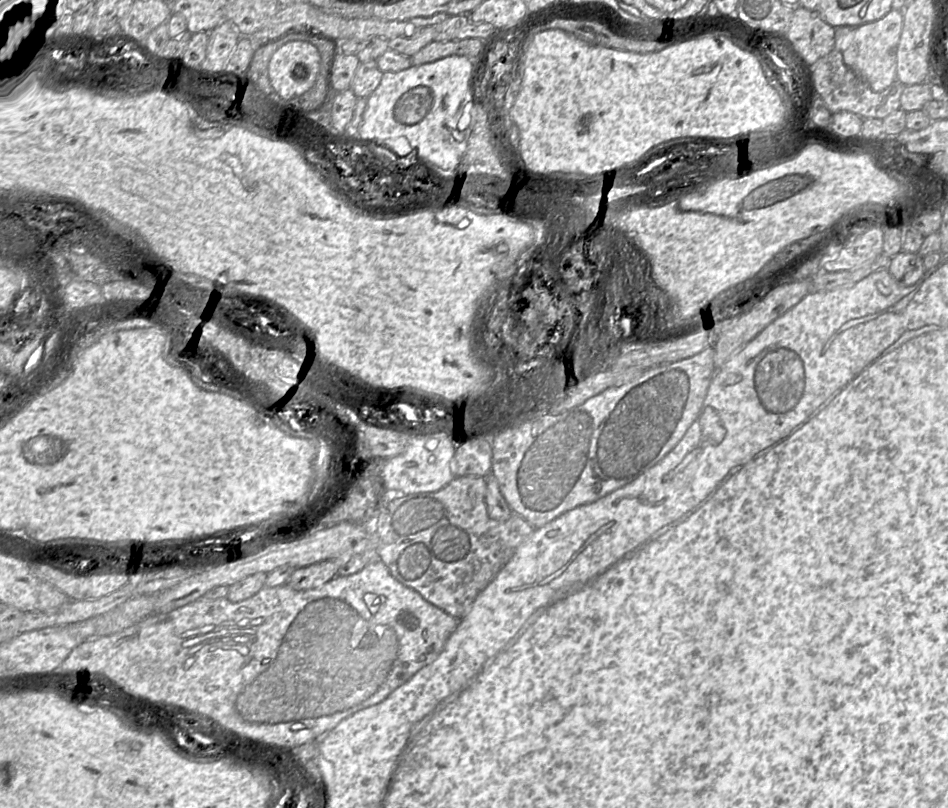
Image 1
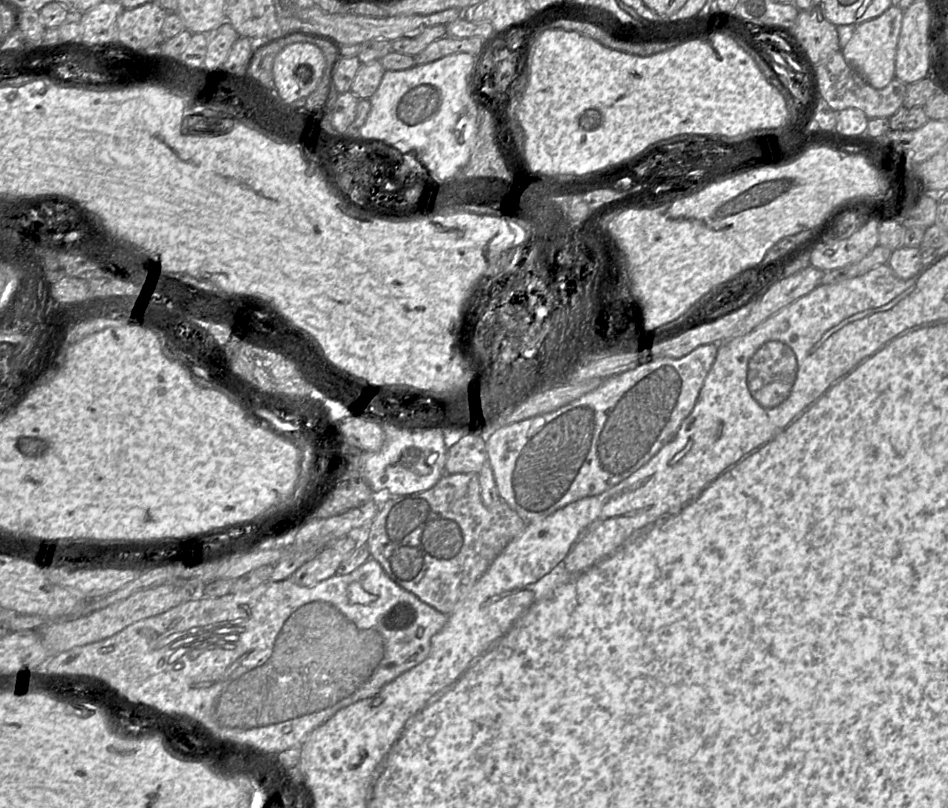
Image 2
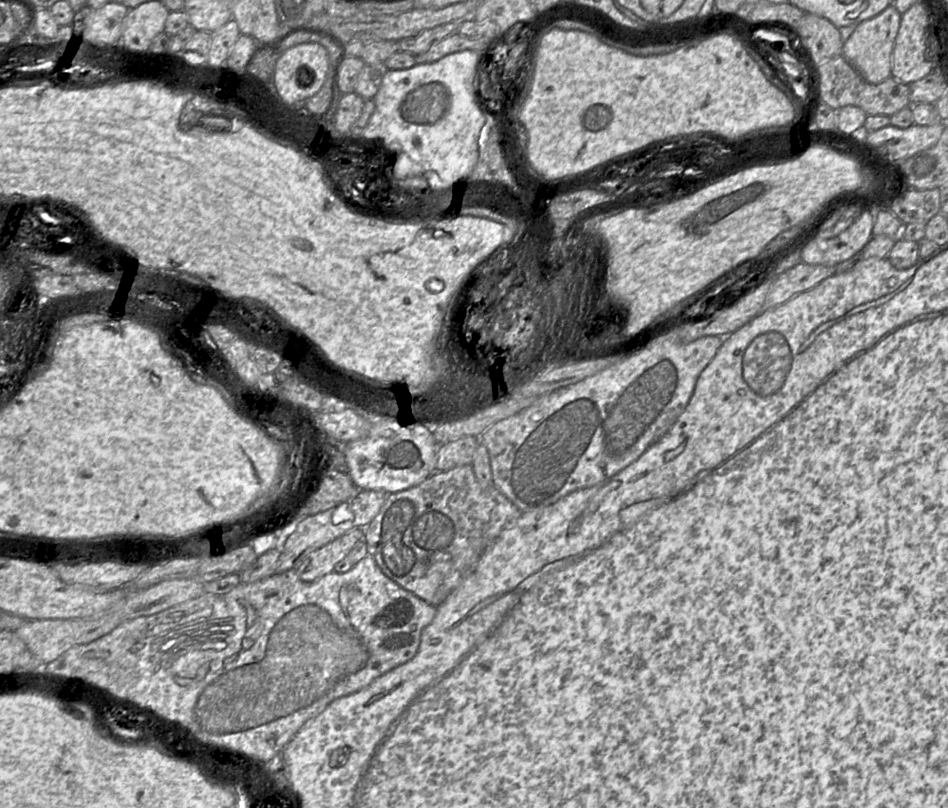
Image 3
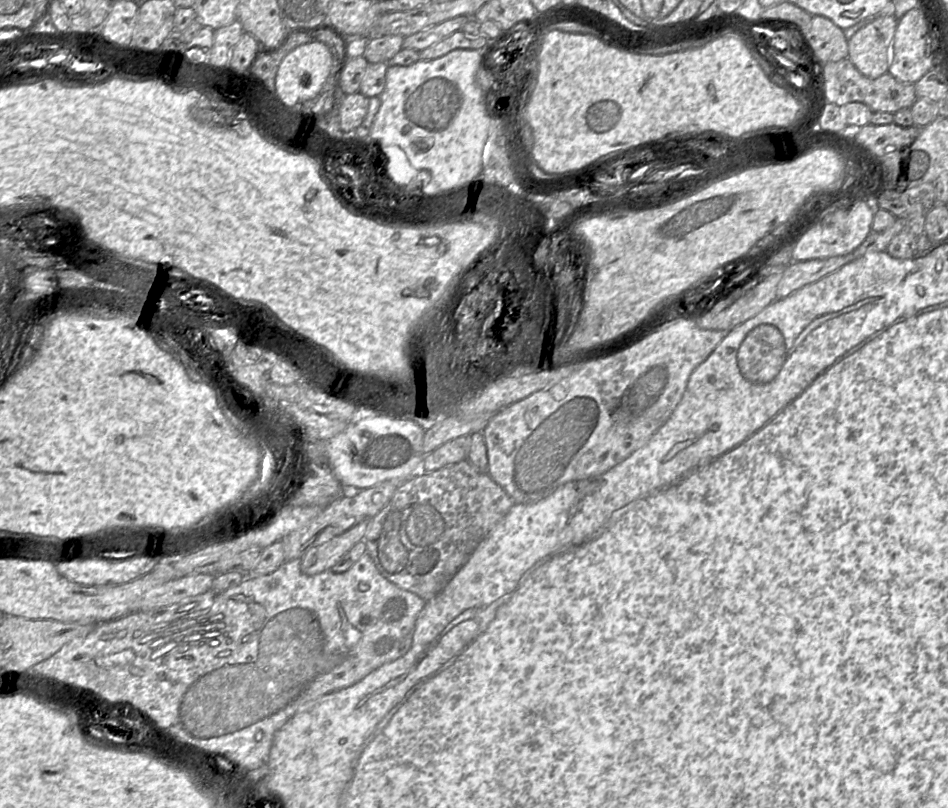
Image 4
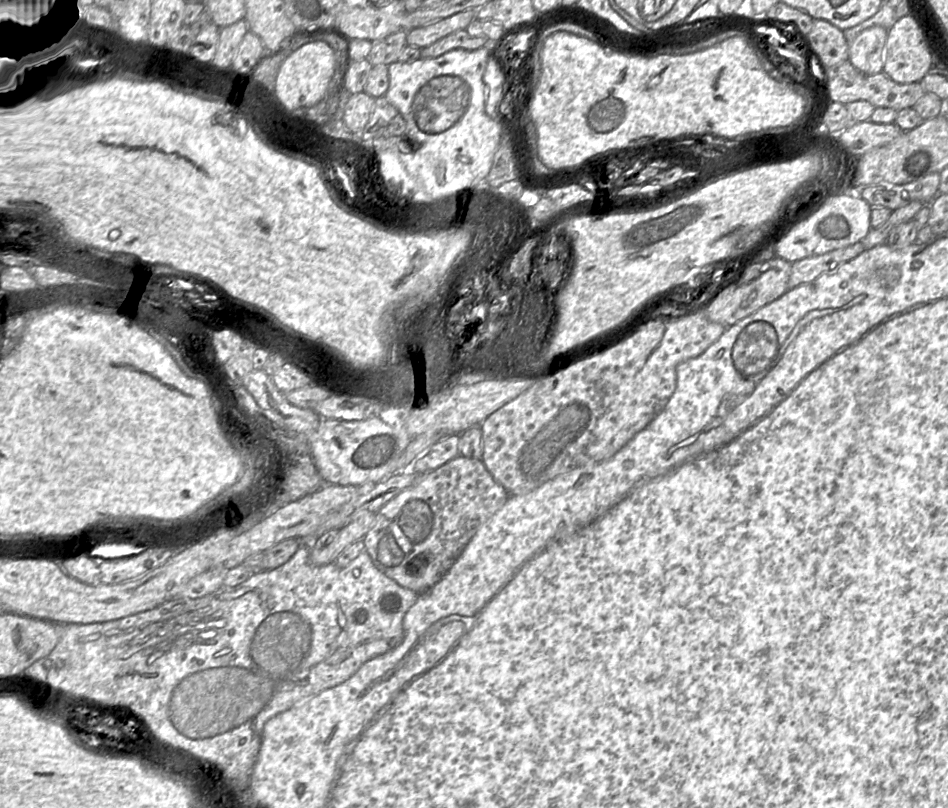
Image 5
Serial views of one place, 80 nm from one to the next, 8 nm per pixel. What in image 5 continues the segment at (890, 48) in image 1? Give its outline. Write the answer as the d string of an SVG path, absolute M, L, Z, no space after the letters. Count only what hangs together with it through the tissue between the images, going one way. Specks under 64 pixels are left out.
M871 26L856 36L848 50L848 60L856 69L867 75L883 71L889 29Z

